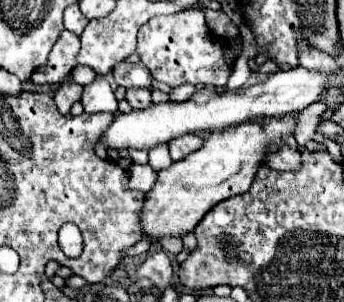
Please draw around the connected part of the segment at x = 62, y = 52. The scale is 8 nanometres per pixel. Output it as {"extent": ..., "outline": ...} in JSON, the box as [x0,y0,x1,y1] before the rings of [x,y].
{"extent":[32,31,80,85],"outline":[[[64,31],[60,33],[58,41],[54,43],[50,57],[48,57],[48,65],[40,67],[34,75],[32,81],[34,83],[50,83],[50,85],[60,85],[60,81],[66,81],[72,73],[72,69],[76,67],[76,53],[80,49],[80,39],[78,35]]]}

